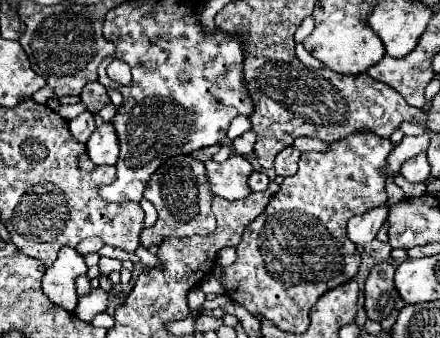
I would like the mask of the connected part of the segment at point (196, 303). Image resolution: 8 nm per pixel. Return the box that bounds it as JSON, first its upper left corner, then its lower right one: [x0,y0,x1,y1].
[188,287,206,311]

